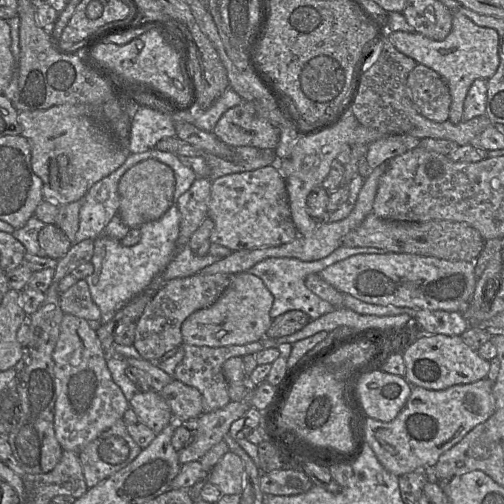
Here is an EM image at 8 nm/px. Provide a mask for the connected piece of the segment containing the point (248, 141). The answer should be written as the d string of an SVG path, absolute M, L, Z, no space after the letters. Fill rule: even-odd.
M245 101L228 109L212 132L232 147L275 149L278 144L278 130L257 113L253 103Z

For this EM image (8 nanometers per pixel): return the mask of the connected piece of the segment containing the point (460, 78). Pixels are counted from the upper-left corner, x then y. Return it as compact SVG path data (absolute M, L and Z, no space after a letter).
M458 11L452 12L452 29L448 36L441 40L432 40L418 32L388 32L389 40L398 51L423 64L437 73L446 81L452 102L449 121L458 124L463 121L464 101L469 88L476 79L490 79L498 69L499 36L495 29L481 27Z

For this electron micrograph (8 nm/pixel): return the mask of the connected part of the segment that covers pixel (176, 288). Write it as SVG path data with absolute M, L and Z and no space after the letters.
M196 273L163 282L136 322L133 346L142 359L151 362L161 361L160 359L165 353L183 344L181 327L185 319L195 311L213 305L229 286L230 280L231 274L227 273L211 275Z

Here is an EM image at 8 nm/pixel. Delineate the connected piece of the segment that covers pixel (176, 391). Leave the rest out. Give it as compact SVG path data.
M173 379L159 394L166 400L178 422L197 419L203 413L201 393L177 379Z

